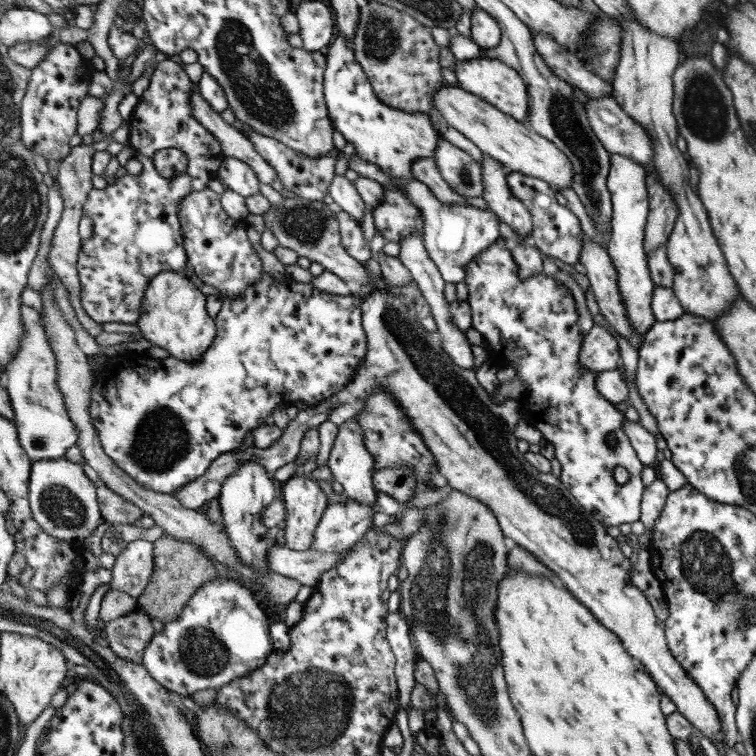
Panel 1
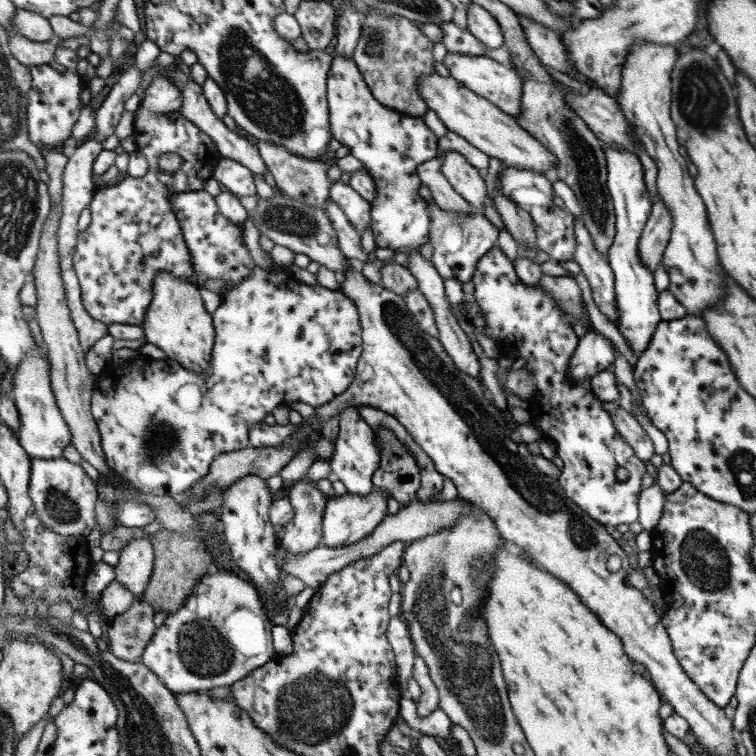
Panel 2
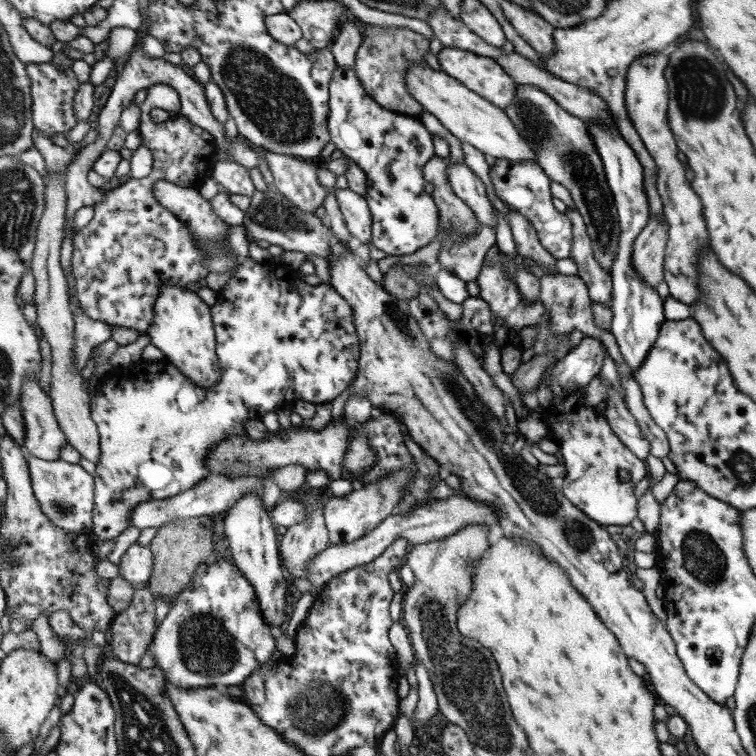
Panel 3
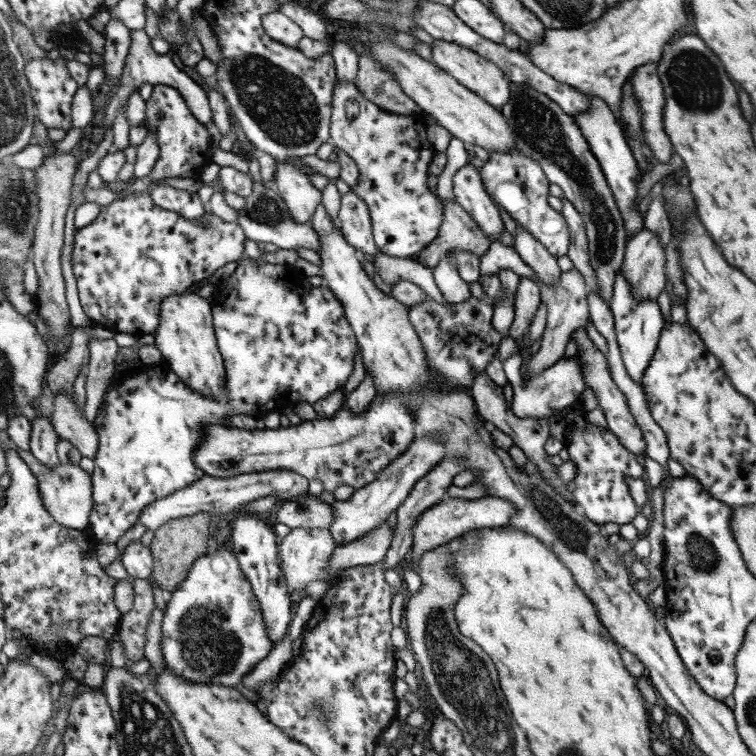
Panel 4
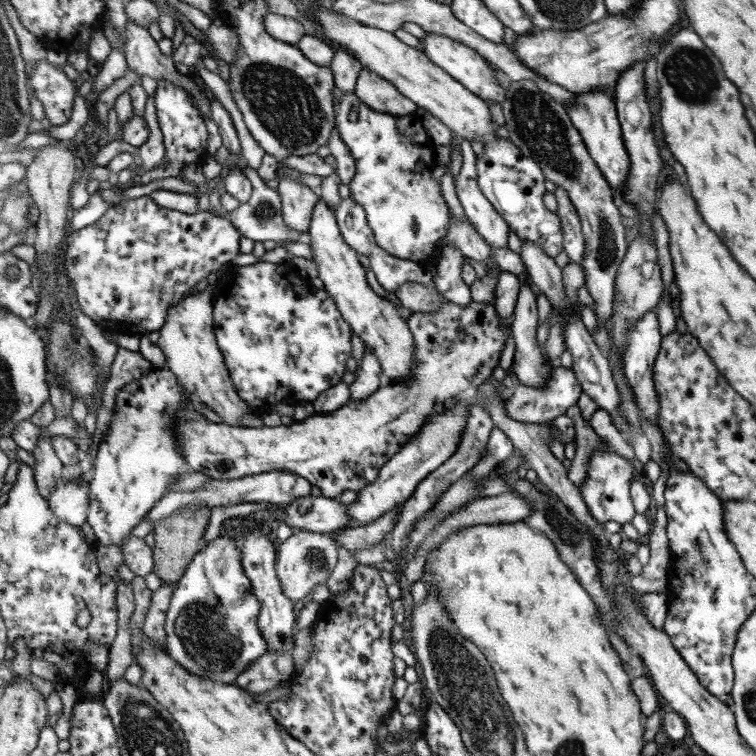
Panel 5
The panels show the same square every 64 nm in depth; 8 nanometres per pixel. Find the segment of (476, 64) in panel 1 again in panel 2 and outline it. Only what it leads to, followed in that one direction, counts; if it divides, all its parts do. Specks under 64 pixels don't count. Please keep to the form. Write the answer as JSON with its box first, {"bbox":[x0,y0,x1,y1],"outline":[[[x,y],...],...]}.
{"bbox":[443,52,524,116],"outline":[[[447,52],[443,64],[450,71],[450,76],[461,81],[465,87],[474,90],[479,96],[493,101],[493,104],[504,109],[506,113],[513,116],[520,115],[524,81],[515,68],[507,68],[505,64],[486,56],[464,55],[458,52]]]}

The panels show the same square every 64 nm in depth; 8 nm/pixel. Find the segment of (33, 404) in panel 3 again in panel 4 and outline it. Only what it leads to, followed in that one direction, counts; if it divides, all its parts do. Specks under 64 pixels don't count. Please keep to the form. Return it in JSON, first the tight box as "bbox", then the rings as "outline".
{"bbox":[30,417,62,466],"outline":[[[39,417],[32,419],[33,434],[30,452],[46,466],[62,464],[58,456],[60,433],[56,431],[53,418]]]}

